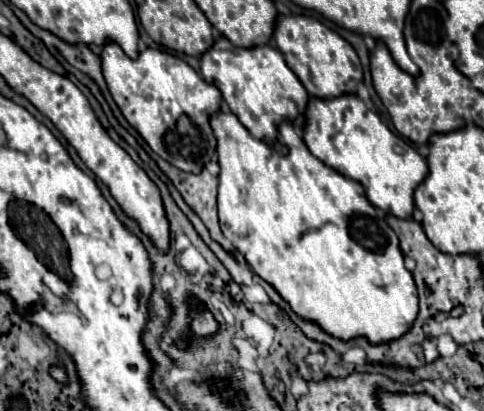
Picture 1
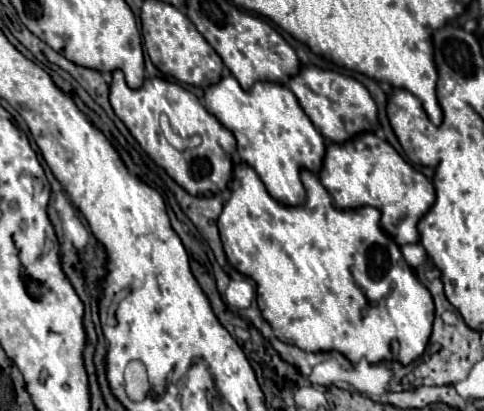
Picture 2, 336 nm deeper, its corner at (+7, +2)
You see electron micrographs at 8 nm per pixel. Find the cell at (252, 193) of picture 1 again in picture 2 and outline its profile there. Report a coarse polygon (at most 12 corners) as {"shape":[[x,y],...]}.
{"shape":[[237,163],[229,263],[279,339],[417,359],[433,299],[379,227],[301,169]]}

